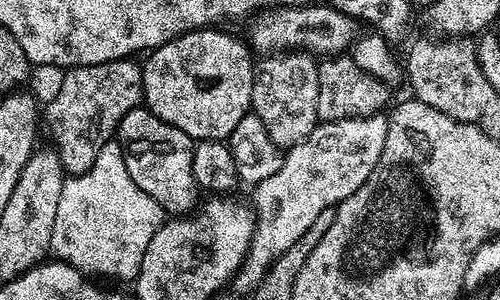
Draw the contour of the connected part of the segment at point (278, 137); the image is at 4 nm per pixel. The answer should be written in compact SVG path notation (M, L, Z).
M308 52L271 53L262 59L254 66L251 111L259 117L259 121L263 121L263 129L271 141L275 141L277 147L288 149L317 128L318 62Z

